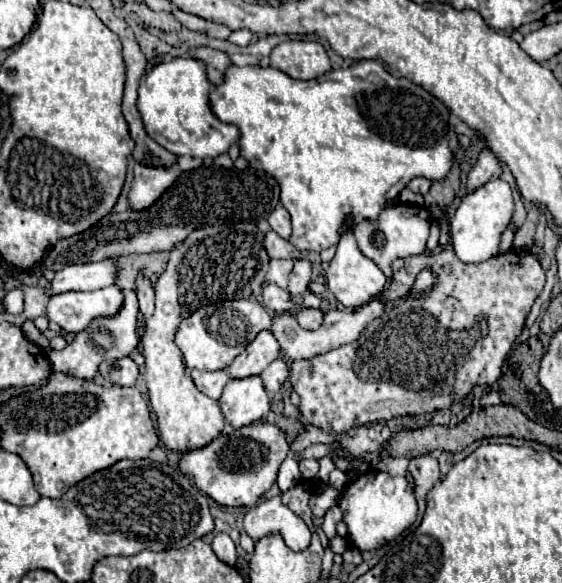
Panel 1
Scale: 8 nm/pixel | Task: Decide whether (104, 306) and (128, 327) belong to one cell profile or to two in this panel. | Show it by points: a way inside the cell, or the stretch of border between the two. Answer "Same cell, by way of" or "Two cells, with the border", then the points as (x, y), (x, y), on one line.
Two cells, with the border (76, 334), (79, 334), (82, 330), (87, 330), (88, 326), (95, 319), (116, 317), (124, 303), (125, 294), (123, 289)

